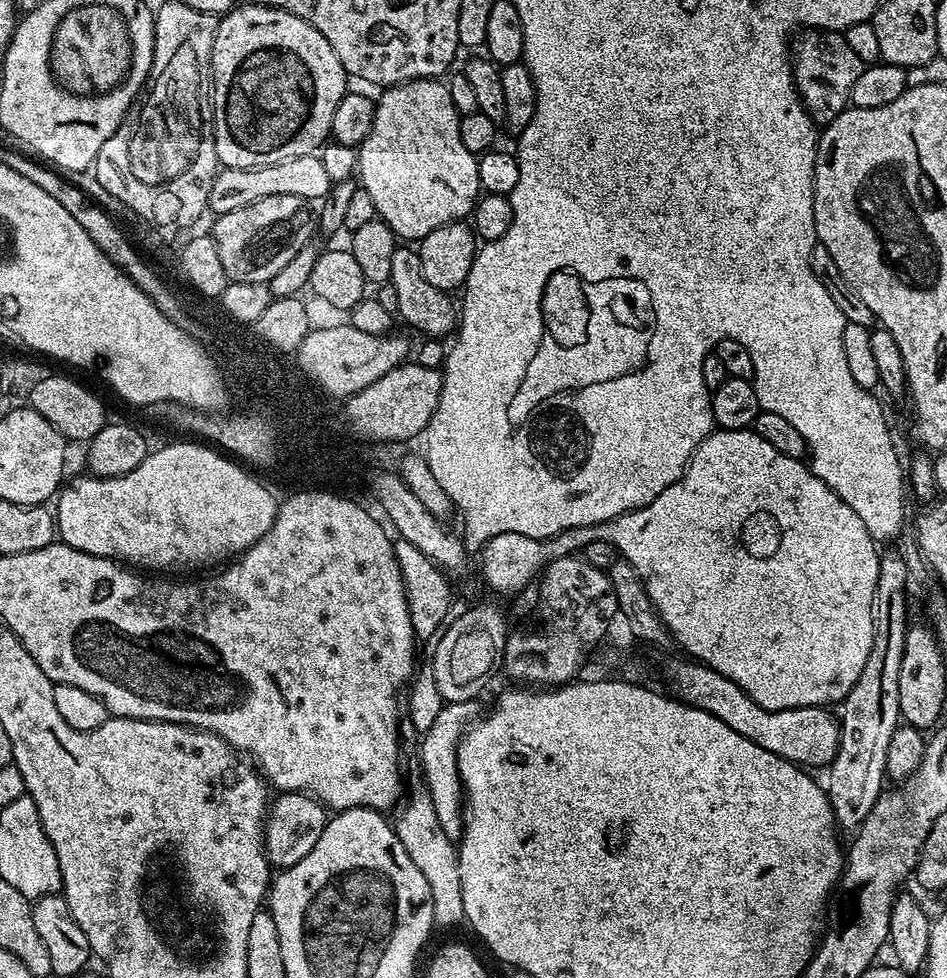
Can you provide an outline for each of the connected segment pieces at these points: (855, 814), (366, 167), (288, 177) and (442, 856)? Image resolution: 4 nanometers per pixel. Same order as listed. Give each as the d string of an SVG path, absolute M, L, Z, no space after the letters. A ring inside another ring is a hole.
M881 555L880 569L878 570L878 586L874 590L874 602L872 603L872 617L874 618L874 642L870 646L870 655L866 657L866 666L862 666L862 674L858 674L858 682L854 682L854 686L849 690L848 695L842 701L844 709L838 712L838 723L840 726L840 741L838 742L838 750L831 764L827 765L826 773L828 777L822 780L822 787L828 793L828 801L832 807L832 813L836 819L836 827L841 833L855 833L860 827L860 823L866 818L866 814L870 814L870 810L874 810L874 802L878 802L881 792L885 791L886 777L888 776L888 751L890 750L890 738L894 738L894 730L901 727L900 707L898 706L898 669L902 667L902 650L906 646L906 630L910 623L908 617L908 564L900 556Z
M436 78L430 80L407 80L404 84L394 84L391 88L385 88L379 94L381 96L380 100L378 96L375 101L376 113L374 114L374 122L370 126L370 134L360 143L358 149L358 184L359 187L366 190L366 194L370 194L370 199L374 201L374 206L376 207L377 217L383 220L386 226L390 226L392 233L404 242L419 242L424 239L426 234L438 230L438 226L467 221L472 215L476 201L482 195L482 189L478 178L477 157L470 150L466 150L466 146L462 146L462 138L458 134L461 115L450 102L450 90L447 83L441 82Z
M316 154L302 158L286 158L286 162L270 166L221 167L210 186L208 206L216 216L221 216L230 214L230 210L242 210L242 206L250 206L250 202L258 202L262 198L274 198L274 194L291 194L294 198L320 202L328 195L332 186L333 182L326 174L326 166L322 166L319 155Z
M417 782L409 798L407 795L399 812L397 820L394 820L394 827L399 841L406 849L406 854L410 855L414 866L421 870L430 886L433 923L437 927L461 923L464 920L464 907L462 906L461 875L457 864L458 850L453 839L445 834L441 823L438 822L427 785Z

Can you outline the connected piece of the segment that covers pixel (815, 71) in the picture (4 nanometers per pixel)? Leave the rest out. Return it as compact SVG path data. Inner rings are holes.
M808 30L805 33L805 36L797 35L790 48L792 77L796 83L796 93L812 119L827 122L849 107L854 82L858 82L858 74L862 74L866 65L860 61L858 54L854 54L854 50L850 50L850 46L846 46L839 31Z

